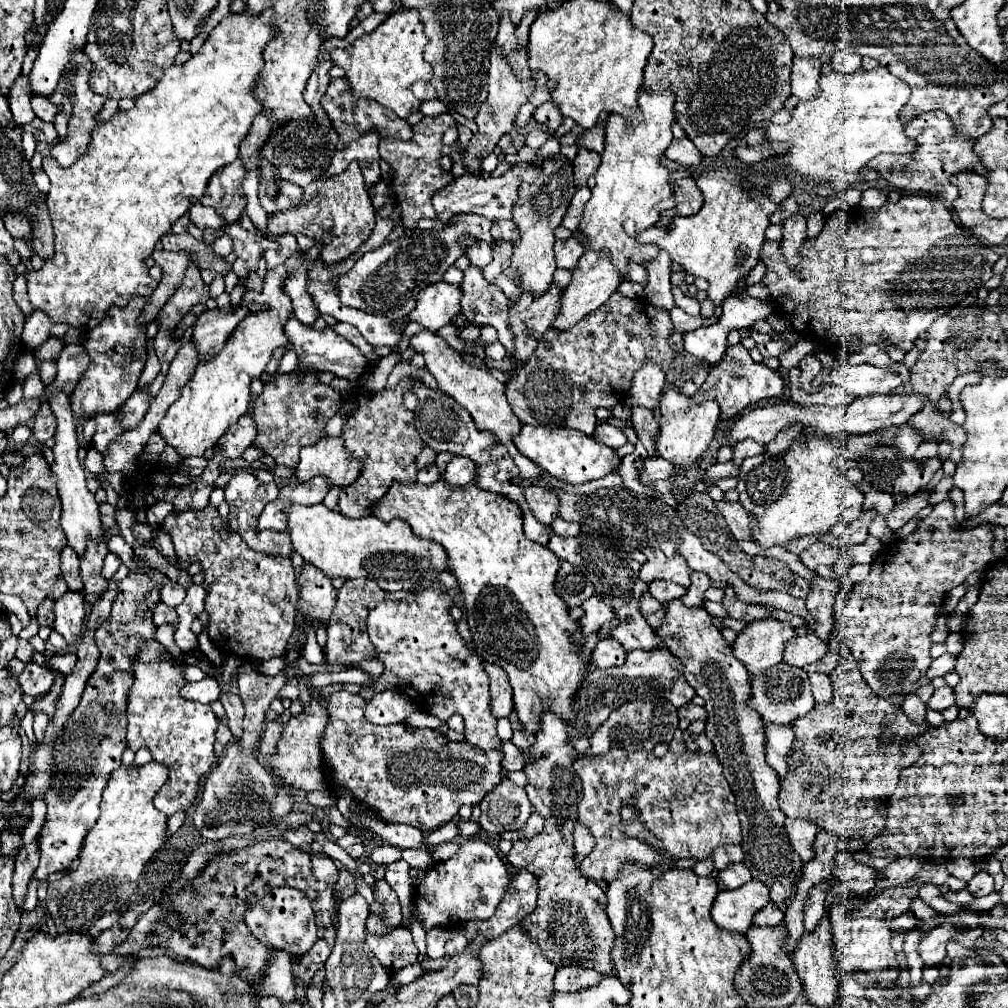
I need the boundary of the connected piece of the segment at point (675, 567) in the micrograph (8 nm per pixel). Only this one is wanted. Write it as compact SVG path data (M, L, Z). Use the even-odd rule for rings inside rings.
M645 547L643 553L647 557L647 561L643 563L643 567L639 571L639 579L643 583L649 585L655 579L665 579L665 581L673 581L683 587L691 585L691 581L689 581L691 569L685 565L685 561L681 557L667 559L659 549L653 549L653 547Z

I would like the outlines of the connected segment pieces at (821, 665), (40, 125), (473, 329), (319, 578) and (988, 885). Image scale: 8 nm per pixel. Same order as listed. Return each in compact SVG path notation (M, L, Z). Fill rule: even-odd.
M833 631L833 639L829 639L829 651L827 651L827 655L821 661L817 661L817 663L806 665L804 671L806 673L817 672L829 675L837 667L837 663L839 663L839 649L841 649L841 639Z
M35 117L35 121L31 125L25 125L23 127L25 131L31 131L35 135L37 141L47 141L47 143L53 143L57 139L57 131L53 127L53 123L45 123L38 117Z
M463 325L457 329L459 337L465 341L477 341L481 337L481 329L477 325Z
M307 563L301 569L299 585L301 585L299 615L305 617L307 621L317 621L317 623L329 621L337 601L337 591L331 585L331 579L323 571Z
M979 871L967 885L967 891L973 895L973 897L985 897L989 893L993 893L993 877L985 871Z

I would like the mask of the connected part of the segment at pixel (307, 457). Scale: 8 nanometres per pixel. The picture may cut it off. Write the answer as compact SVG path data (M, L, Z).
M323 437L319 443L303 447L295 479L309 481L323 473L331 485L351 485L361 475L363 463L345 451L341 437Z

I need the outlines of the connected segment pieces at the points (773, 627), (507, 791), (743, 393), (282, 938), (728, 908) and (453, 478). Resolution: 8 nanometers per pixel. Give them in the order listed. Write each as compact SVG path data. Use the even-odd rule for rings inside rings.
M773 619L747 623L737 635L733 655L745 665L751 677L757 677L783 661L783 649L791 637L795 637L795 629L789 623Z
M503 779L493 791L489 791L479 807L481 829L495 835L505 831L519 831L533 813L525 789L517 787L509 779Z
M733 345L727 349L723 363L719 363L719 367L711 367L707 381L693 395L693 401L695 403L717 401L721 407L721 419L733 421L743 413L743 409L755 405L759 401L765 401L765 399L779 399L779 397L783 397L783 393L785 393L783 377L777 371L771 371L763 363L755 363L751 359L749 350L743 345Z
M281 887L267 893L263 899L259 899L253 907L247 909L245 923L251 935L257 937L261 943L265 943L267 947L291 951L291 955L295 957L307 953L307 949L317 939L317 925L315 925L315 913L311 909L311 903L301 891L295 891L293 887Z
M751 879L745 885L729 891L721 891L711 907L713 921L733 933L745 933L751 923L753 915L769 903L769 891L763 883Z
M453 457L447 463L447 469L443 473L443 479L449 485L467 485L471 483L475 477L475 463L471 463L471 459L463 459L463 457Z

